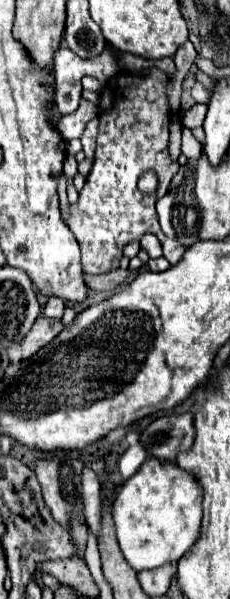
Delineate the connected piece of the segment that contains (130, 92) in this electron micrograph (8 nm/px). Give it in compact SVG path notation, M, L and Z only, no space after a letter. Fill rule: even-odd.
M150 68L150 74L144 78L120 72L104 86L98 104L100 132L96 140L94 166L78 194L78 202L70 204L66 218L66 226L74 232L80 244L82 270L86 274L116 270L122 260L122 248L130 240L142 238L146 232L158 236L170 264L176 264L186 252L178 240L164 236L154 210L156 200L168 192L170 180L178 172L178 162L168 154L170 108L166 98L166 80L168 76L162 70ZM144 172L154 172L158 176L158 188L154 194L142 194L136 186Z

